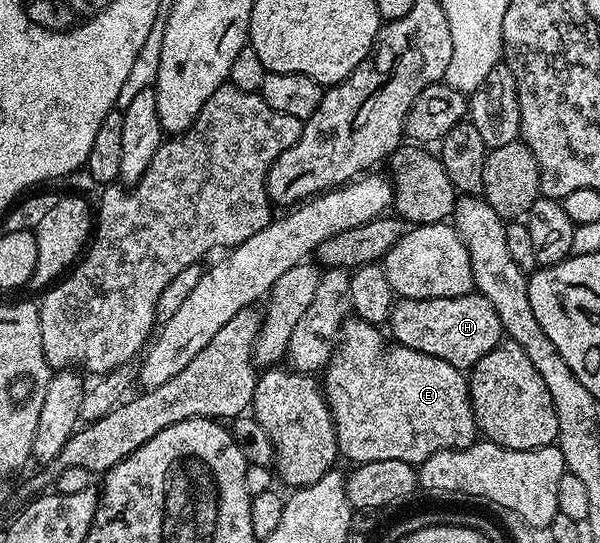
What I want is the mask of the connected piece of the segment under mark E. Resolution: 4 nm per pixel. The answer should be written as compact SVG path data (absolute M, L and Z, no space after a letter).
M351 316L344 322L341 337L334 347L331 361L327 363L323 376L321 385L327 400L327 406L331 409L331 418L335 422L335 435L337 436L339 452L344 459L347 457L351 464L372 462L373 460L405 460L412 464L418 464L429 460L429 456L433 456L433 452L460 450L466 446L473 445L477 441L477 427L475 425L473 404L471 403L471 388L468 375L445 360L437 360L425 352L417 352L413 348L401 345L388 337L380 327L367 322L364 318Z

